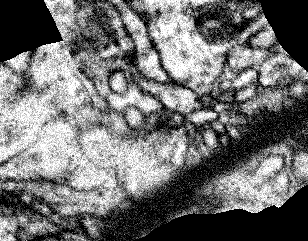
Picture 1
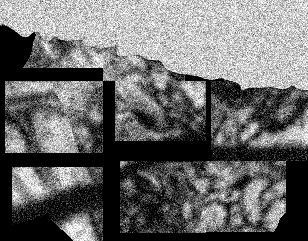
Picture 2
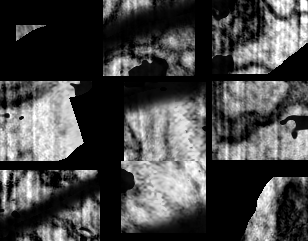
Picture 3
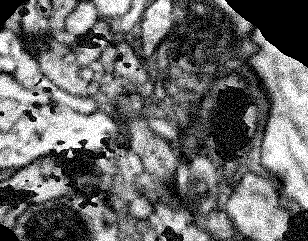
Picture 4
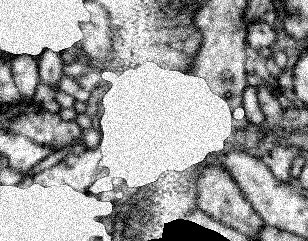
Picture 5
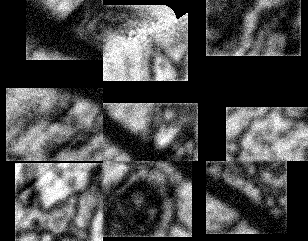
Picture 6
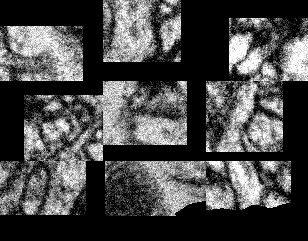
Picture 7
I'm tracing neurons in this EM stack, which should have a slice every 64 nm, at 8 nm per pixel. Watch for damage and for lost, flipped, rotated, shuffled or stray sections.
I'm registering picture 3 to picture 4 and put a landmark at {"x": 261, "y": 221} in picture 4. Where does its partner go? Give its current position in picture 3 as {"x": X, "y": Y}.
{"x": 229, "y": 96}

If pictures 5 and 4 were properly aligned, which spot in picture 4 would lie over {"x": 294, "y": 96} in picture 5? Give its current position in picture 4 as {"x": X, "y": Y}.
{"x": 226, "y": 203}

